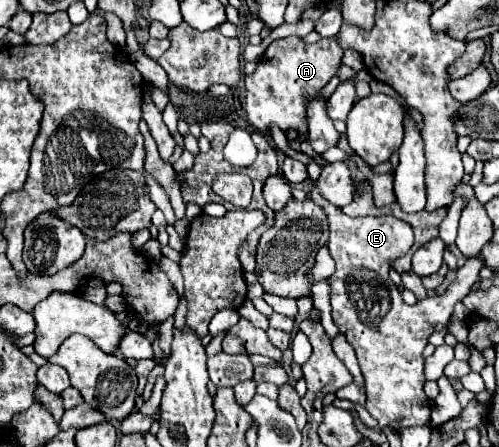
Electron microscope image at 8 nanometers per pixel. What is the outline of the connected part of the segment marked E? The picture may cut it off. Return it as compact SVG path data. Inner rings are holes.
M313 188L309 198L323 208L329 220L329 242L327 248L337 268L335 274L325 282L331 288L333 322L347 342L355 348L361 372L367 388L367 412L378 422L379 428L391 426L395 430L411 426L423 426L431 416L431 400L423 392L423 348L433 332L447 328L453 308L467 296L471 286L479 280L483 260L467 258L465 266L459 268L457 280L447 288L443 296L425 298L413 306L407 306L389 278L393 260L405 256L413 246L413 230L407 222L395 216L365 216L349 218L341 208L329 204Z

